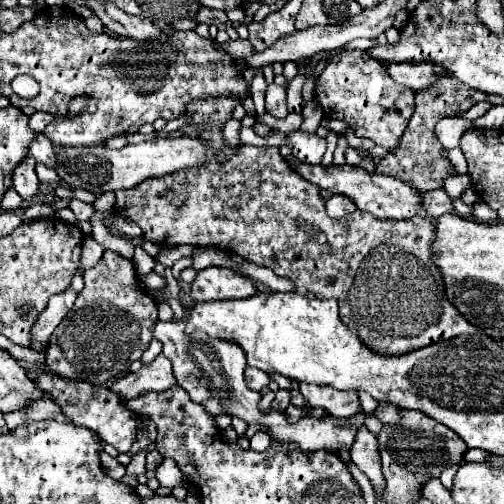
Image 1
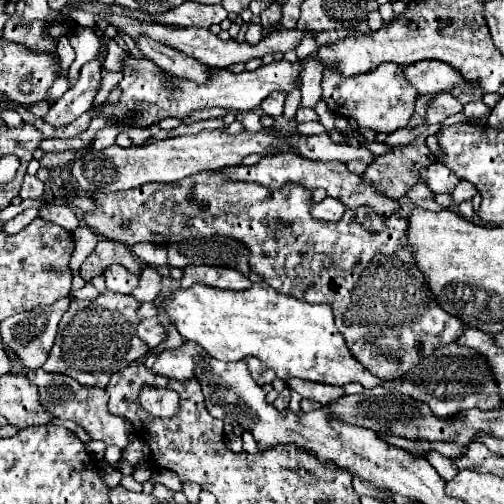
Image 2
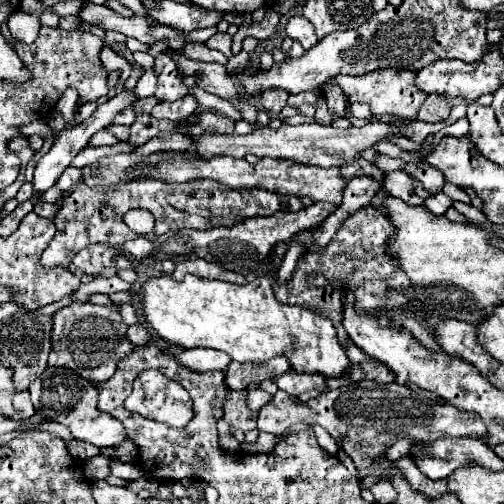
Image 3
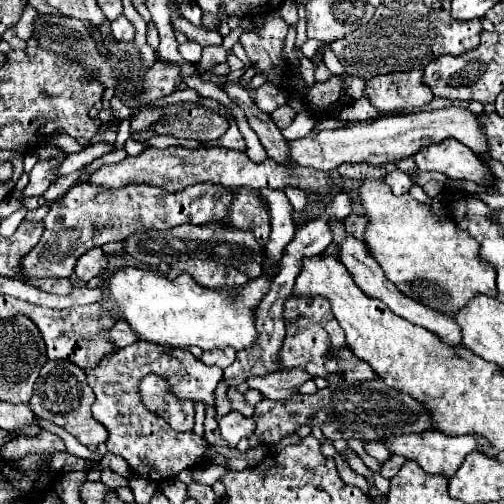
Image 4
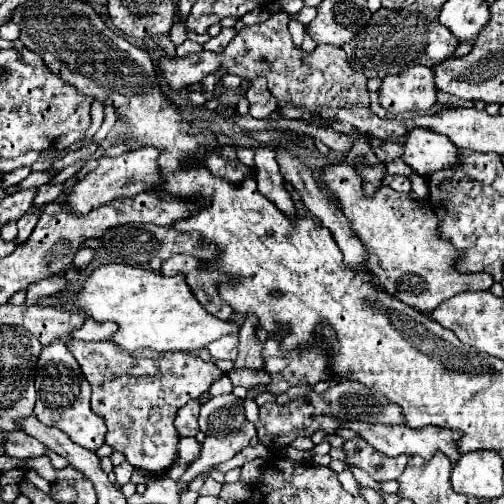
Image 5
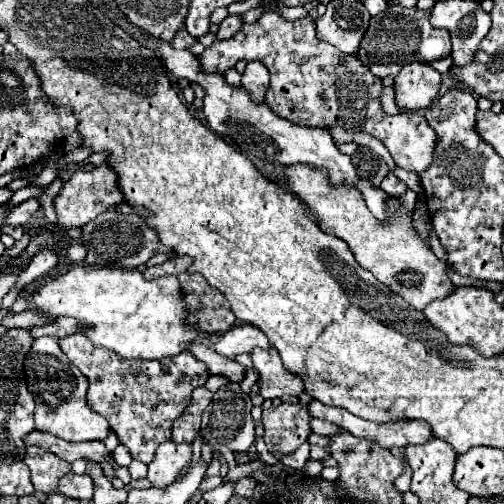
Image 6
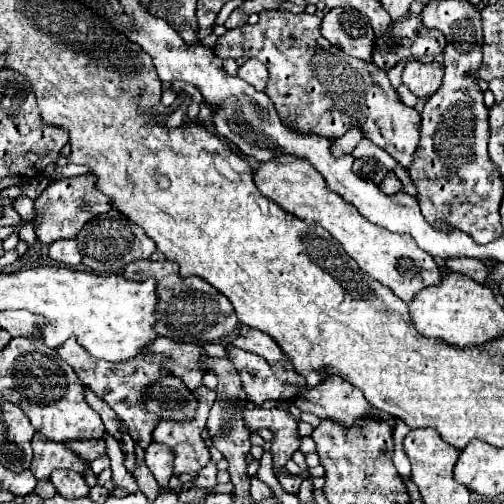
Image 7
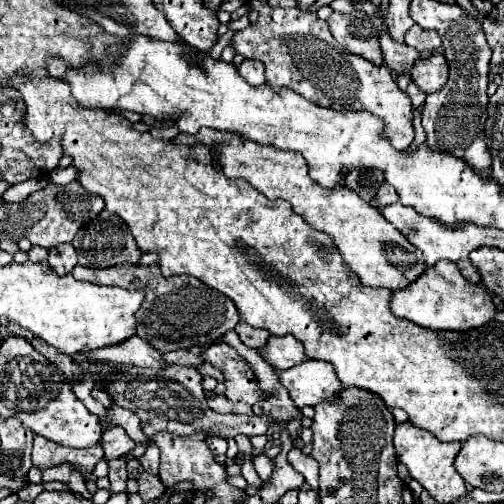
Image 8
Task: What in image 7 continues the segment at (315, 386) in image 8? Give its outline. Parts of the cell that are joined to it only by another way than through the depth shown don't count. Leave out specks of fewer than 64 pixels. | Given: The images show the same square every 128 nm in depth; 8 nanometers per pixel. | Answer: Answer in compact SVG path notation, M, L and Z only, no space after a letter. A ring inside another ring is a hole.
M328 376L322 384L318 384L316 388L312 390L302 390L302 394L294 400L294 404L298 406L298 410L302 412L312 412L316 414L318 418L328 418L328 420L336 420L338 424L350 428L356 420L364 420L364 418L378 418L378 420L384 420L388 422L392 428L396 426L396 418L386 414L386 412L380 412L376 410L366 398L364 394L358 390L358 388L352 388L352 384L348 384L346 380L340 380L338 376Z

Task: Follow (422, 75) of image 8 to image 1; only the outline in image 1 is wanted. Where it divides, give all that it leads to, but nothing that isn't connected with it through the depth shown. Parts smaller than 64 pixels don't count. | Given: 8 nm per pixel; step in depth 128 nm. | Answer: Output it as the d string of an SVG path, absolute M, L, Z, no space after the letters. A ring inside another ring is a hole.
M348 50L326 62L320 78L316 80L314 100L324 110L326 118L344 120L358 138L370 138L374 144L394 152L398 140L414 110L414 90L396 84L384 64L364 56L362 50Z

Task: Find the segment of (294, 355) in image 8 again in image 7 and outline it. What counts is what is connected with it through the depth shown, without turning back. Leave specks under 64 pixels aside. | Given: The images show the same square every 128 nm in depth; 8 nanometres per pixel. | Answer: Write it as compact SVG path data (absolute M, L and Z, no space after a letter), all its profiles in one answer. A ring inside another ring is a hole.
M248 330L246 336L236 336L230 344L236 346L236 348L242 348L242 350L248 350L248 352L254 352L254 354L262 356L270 364L286 358L284 352L280 350L280 346L268 334L264 334L260 330Z

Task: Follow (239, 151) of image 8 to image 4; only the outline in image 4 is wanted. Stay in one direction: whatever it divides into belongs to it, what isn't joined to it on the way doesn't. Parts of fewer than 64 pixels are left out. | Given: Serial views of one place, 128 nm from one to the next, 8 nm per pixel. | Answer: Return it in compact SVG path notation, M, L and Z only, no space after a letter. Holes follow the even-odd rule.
M364 180L358 194L370 220L364 232L366 246L374 252L372 256L388 280L408 298L454 316L476 294L498 296L494 266L480 258L480 244L468 232L456 228L454 220L446 220L446 216L420 204L410 194L394 196L390 186L380 180Z

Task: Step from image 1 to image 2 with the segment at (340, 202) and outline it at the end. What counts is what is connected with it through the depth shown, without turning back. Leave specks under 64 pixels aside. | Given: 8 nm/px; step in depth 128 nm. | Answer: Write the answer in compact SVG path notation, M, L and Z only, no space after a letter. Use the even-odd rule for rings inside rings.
M324 198L320 204L312 206L312 216L318 220L326 220L326 222L336 222L344 216L346 208L344 204L340 204L340 200L332 200L332 198Z

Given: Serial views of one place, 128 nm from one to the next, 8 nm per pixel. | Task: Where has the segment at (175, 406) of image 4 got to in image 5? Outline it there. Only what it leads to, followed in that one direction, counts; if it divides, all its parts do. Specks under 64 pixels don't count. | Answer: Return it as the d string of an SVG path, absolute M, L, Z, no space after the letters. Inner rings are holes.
M196 400L188 402L184 408L180 408L176 412L174 426L180 432L180 436L196 436L196 432L198 432L198 412L200 412L200 404Z

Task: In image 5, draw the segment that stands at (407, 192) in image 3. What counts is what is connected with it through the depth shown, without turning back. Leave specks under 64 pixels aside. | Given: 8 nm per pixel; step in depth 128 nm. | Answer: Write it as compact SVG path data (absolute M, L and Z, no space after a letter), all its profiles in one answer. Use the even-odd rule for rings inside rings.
M386 174L384 184L398 190L398 192L410 192L410 178L406 178L406 176L390 176L390 174Z

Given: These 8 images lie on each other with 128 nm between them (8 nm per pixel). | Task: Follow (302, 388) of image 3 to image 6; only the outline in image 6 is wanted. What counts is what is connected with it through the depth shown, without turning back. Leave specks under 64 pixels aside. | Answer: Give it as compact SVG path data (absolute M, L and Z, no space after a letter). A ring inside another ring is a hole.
M202 342L190 344L188 350L192 352L192 356L196 356L198 360L202 360L210 368L210 374L222 374L222 376L230 378L232 382L242 382L244 376L246 376L246 368L242 364L238 364L238 362L234 362L230 358L218 356L212 348L208 348Z

